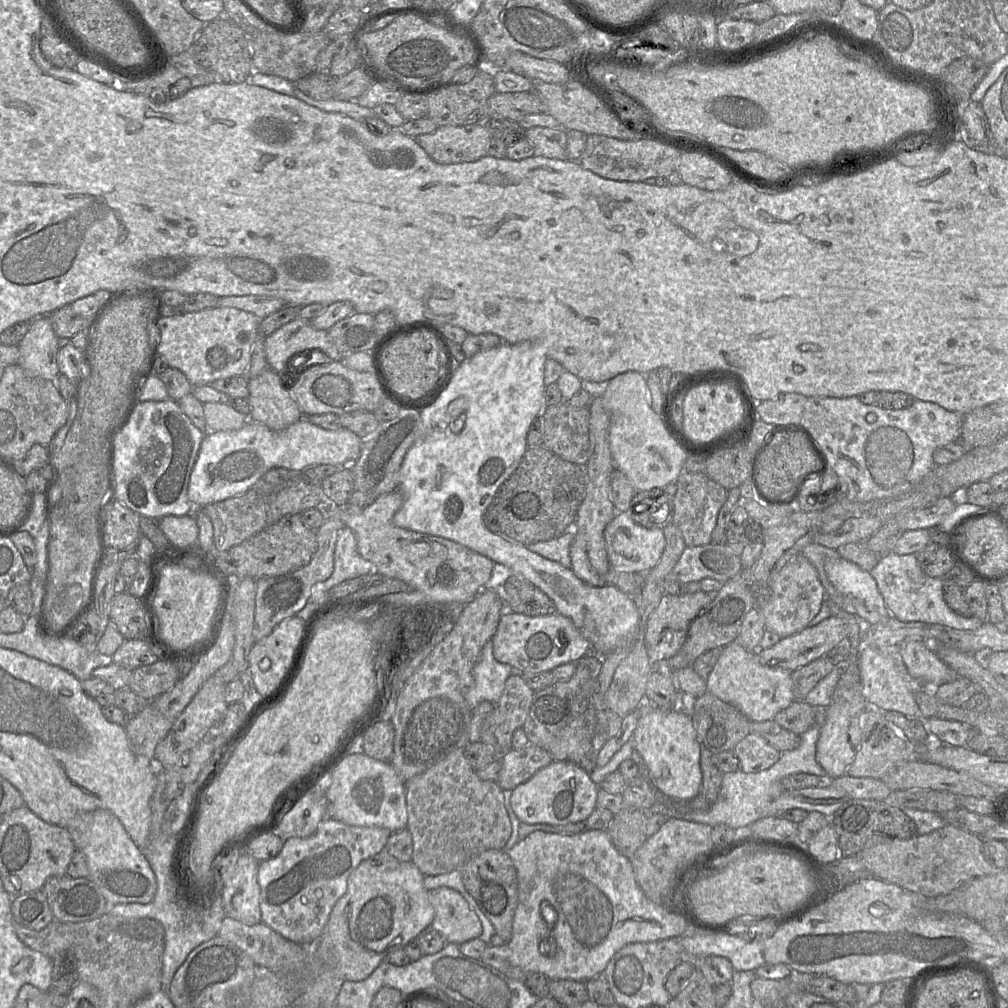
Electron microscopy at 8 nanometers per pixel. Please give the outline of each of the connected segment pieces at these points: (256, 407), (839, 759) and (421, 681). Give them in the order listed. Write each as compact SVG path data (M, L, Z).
M271 368L248 380L248 390L248 421L280 431L303 417L297 403L285 389L281 375Z
M844 688L840 694L838 692L838 701L832 701L827 707L826 721L821 728L816 746L816 760L828 776L834 779L838 778L846 774L852 765L862 739L860 727L861 715L867 706L867 702L861 692L854 688Z
M481 590L472 601L459 609L459 615L451 631L433 648L398 693L390 720L394 728L393 754L390 763L405 781L423 773L453 750L466 748L470 743L471 709L464 698L464 693L473 683L473 667L483 646L492 640L497 630L502 607L503 601L494 590Z

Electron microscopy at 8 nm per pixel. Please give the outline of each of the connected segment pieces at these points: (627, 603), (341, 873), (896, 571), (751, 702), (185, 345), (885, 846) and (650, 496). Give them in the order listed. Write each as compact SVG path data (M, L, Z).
M540 343L503 344L466 358L456 364L455 373L439 399L420 412L418 437L407 451L400 469L399 491L403 504L393 517L396 526L457 542L502 564L544 592L555 604L557 613L571 619L591 644L591 650L606 656L616 648L628 648L637 638L638 606L634 599L613 585L589 586L572 569L536 554L524 546L514 545L490 532L483 524L483 513L498 487L516 470L525 453L527 433L544 407L544 367L547 359Z
M326 817L312 835L288 838L274 858L260 862L258 866L261 922L298 944L309 944L320 937L334 905L347 890L348 876L362 861L378 854L391 834L386 828L350 826Z
M891 552L881 558L870 574L876 580L891 615L901 622L940 624L958 630L975 630L984 623L975 616L963 617L948 606L944 599L943 580L925 574L918 563L916 554L898 555Z
M733 641L722 648L722 652L706 679L707 691L736 707L750 722L773 720L782 710L788 708L795 700L791 671L780 667L763 665L757 659L757 653L751 652Z
M214 307L199 312L174 317L162 317L158 321L160 342L156 354L165 359L170 368L179 370L192 386L205 386L216 380L242 376L248 369L251 349L258 336L260 318L233 307Z
M949 823L929 834L874 845L858 854L874 877L930 898L948 894L973 878L995 872L983 854L982 837Z
M663 488L636 491L628 511L622 513L627 513L643 527L663 529L673 521L673 497L668 496Z

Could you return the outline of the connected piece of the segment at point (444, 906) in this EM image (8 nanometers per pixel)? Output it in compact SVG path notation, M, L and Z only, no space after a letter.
M438 887L429 890L428 897L435 911L430 926L441 933L447 942L461 944L480 937L483 930L481 921L457 890L449 887Z

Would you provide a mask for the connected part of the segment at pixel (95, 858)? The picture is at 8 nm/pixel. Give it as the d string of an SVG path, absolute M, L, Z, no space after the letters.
M98 809L76 814L68 821L67 830L74 841L76 850L82 851L87 857L88 877L99 887L111 907L120 903L148 904L153 901L157 890L155 874L143 850L134 843L121 821L113 813L106 809Z

